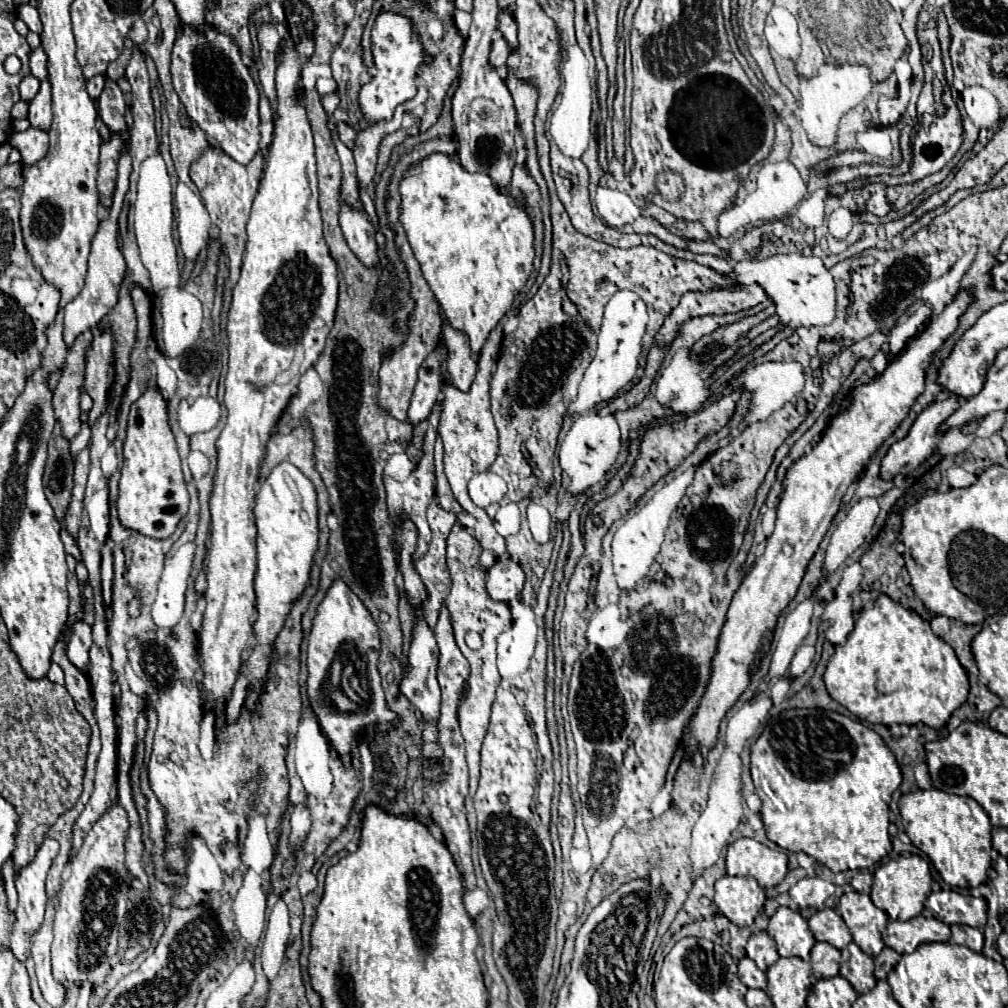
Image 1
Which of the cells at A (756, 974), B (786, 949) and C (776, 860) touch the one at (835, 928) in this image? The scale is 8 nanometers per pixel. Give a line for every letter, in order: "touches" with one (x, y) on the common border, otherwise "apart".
A: apart
B: touches (811, 930)
C: apart

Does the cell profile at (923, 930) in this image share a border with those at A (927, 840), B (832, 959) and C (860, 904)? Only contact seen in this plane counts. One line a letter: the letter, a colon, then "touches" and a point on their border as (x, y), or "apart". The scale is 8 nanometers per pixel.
A: apart
B: apart
C: touches (881, 934)

